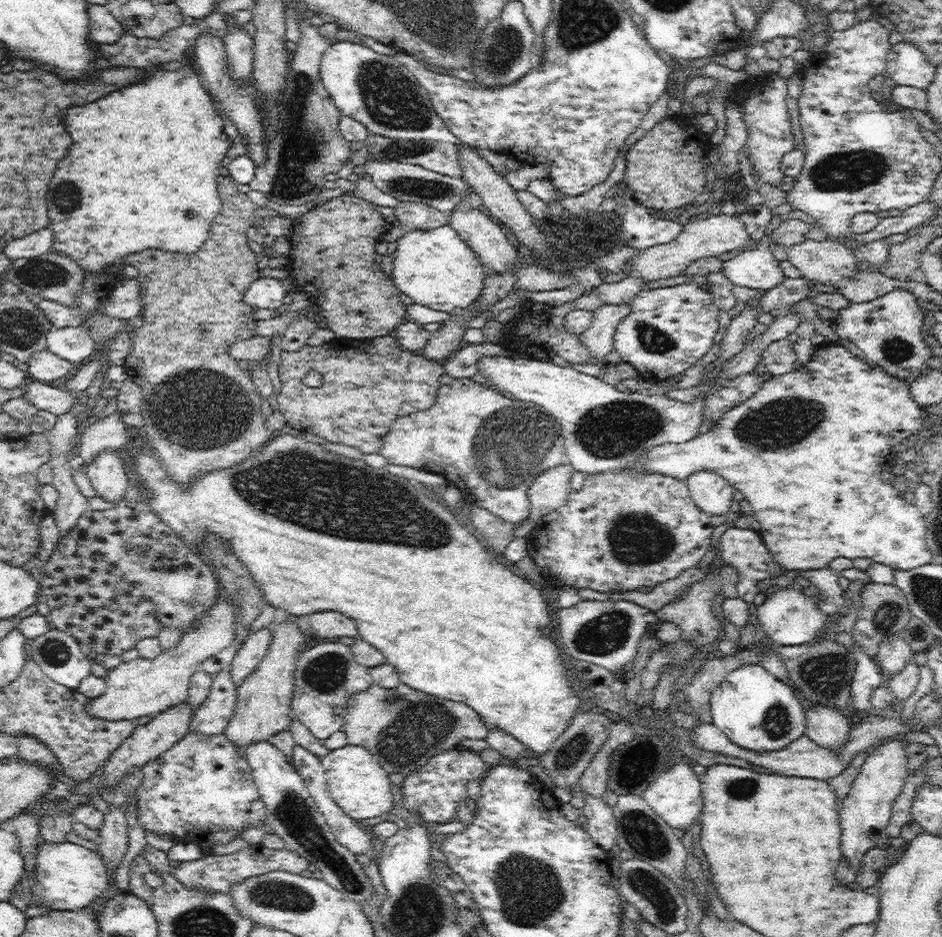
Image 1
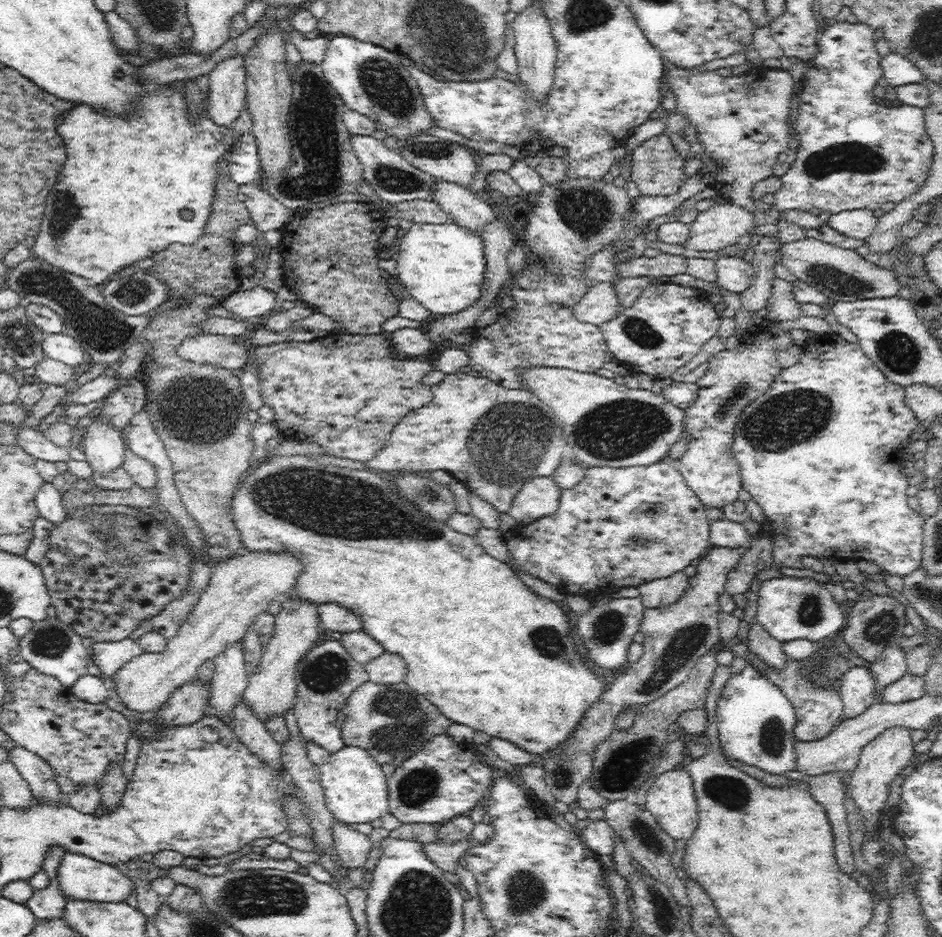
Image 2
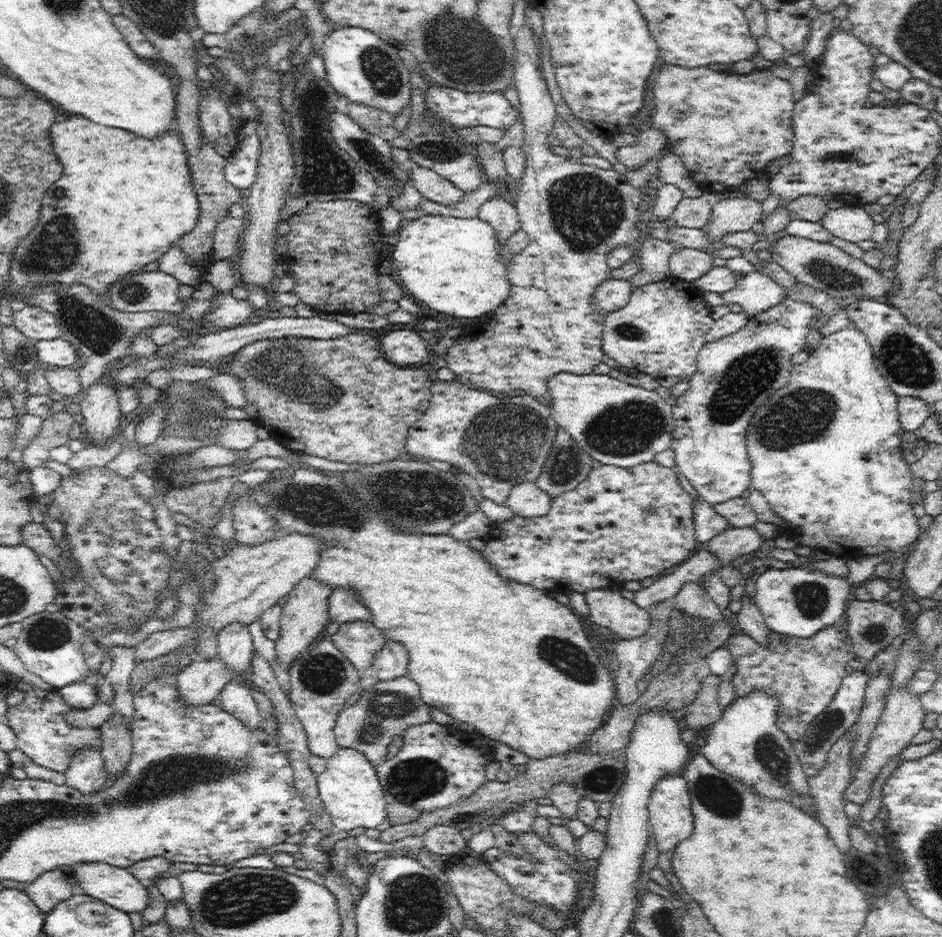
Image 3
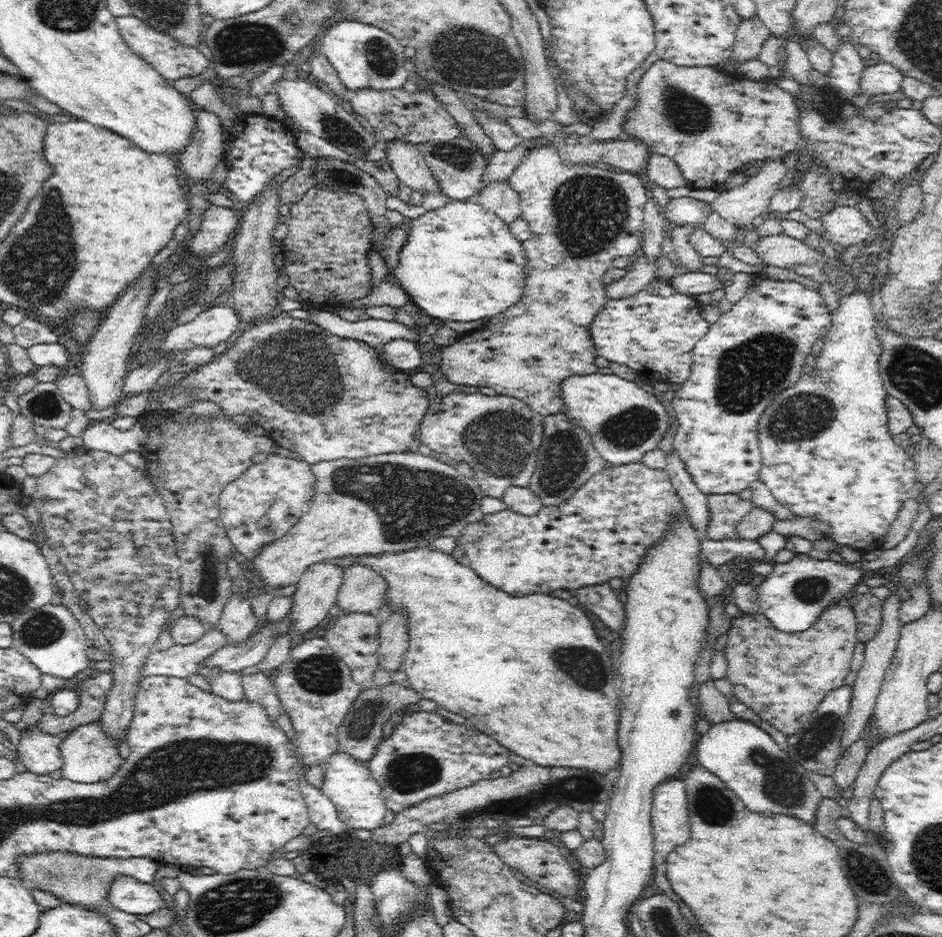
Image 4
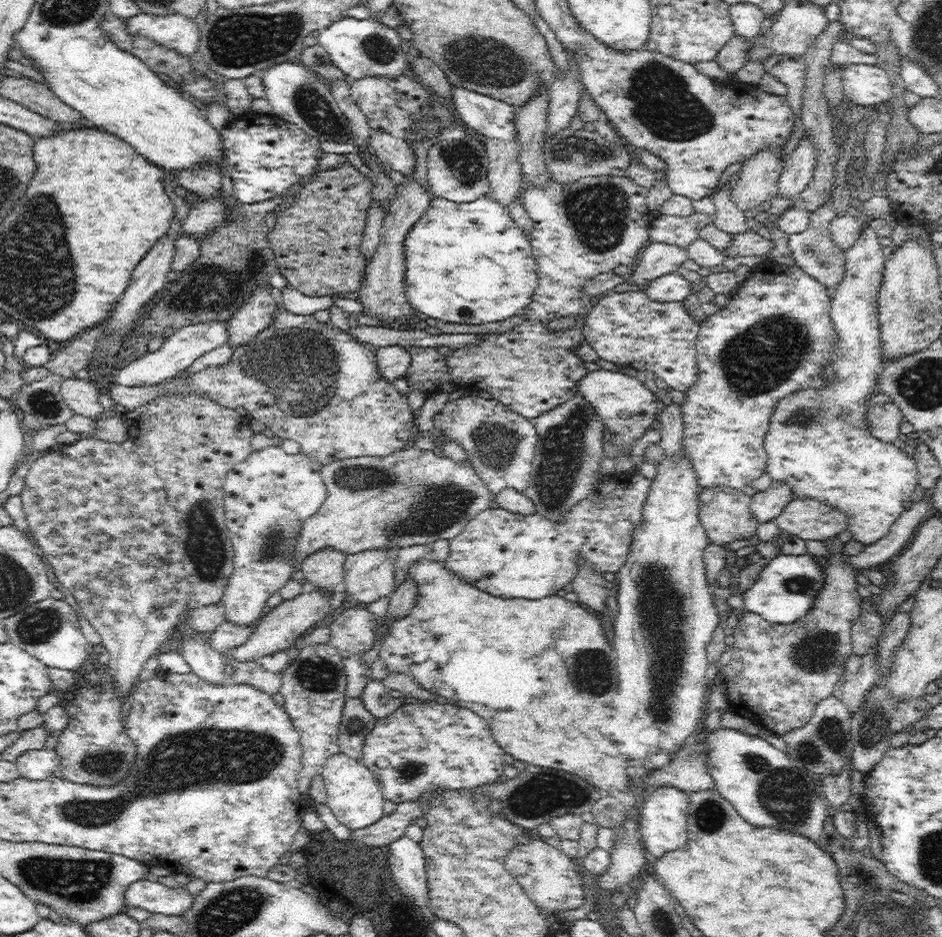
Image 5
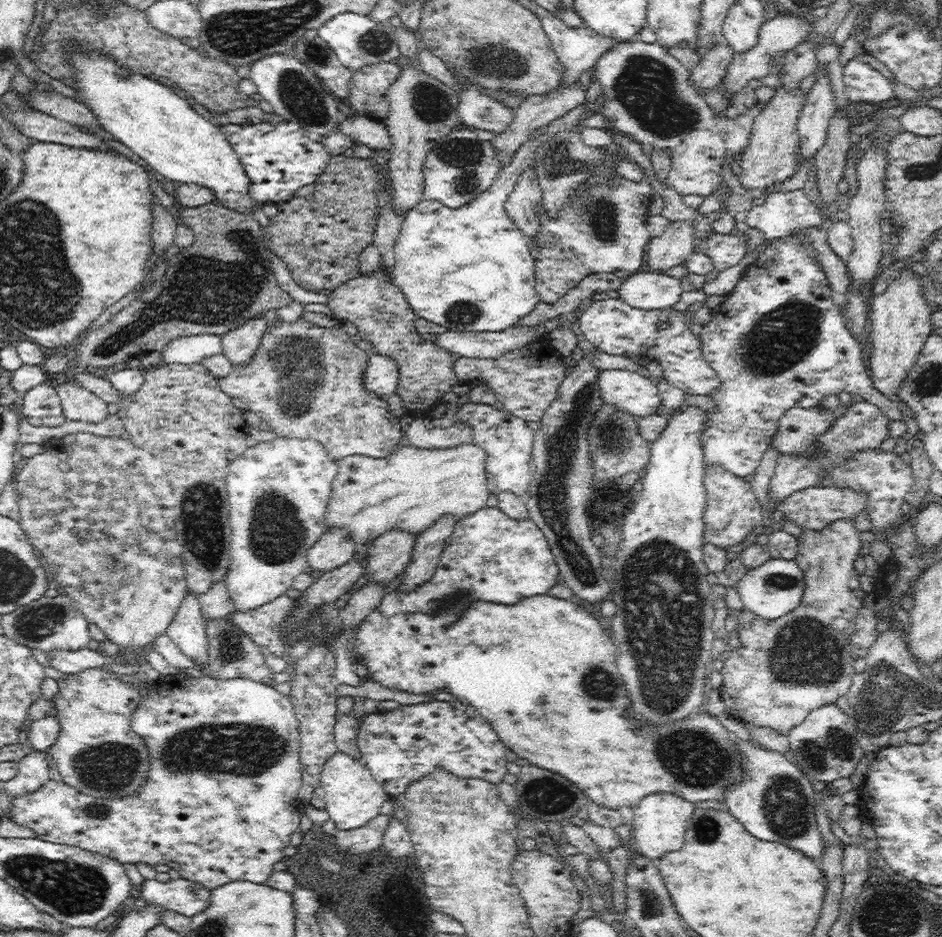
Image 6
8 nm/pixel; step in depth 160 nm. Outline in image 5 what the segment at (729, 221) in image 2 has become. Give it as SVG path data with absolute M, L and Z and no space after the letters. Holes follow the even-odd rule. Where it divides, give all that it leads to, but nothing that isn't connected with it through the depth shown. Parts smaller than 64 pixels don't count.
M769 147L742 163L740 178L731 190L731 201L740 210L752 210L777 195L785 165L785 161L778 158L782 148Z

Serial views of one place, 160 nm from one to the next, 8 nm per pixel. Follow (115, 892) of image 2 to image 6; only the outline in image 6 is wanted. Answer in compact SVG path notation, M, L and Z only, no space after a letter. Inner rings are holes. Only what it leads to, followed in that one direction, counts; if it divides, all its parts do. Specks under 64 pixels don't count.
M158 877L152 880L144 879L140 888L142 888L142 898L147 904L158 905L163 910L173 910L190 918L208 908L210 898L212 898L212 892L209 889L204 888L199 882L184 878L177 880L163 880Z

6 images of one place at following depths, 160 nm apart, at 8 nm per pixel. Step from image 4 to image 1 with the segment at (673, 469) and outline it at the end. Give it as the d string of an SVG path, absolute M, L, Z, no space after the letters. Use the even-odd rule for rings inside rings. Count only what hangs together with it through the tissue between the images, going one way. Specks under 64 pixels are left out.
M735 526L727 528L721 534L719 540L720 552L725 564L733 566L737 570L737 593L738 597L744 599L747 603L751 604L754 597L757 595L758 582L766 580L766 578L776 578L784 573L785 569L780 567L775 558L772 558L772 553L764 544L761 535L754 529L741 529Z

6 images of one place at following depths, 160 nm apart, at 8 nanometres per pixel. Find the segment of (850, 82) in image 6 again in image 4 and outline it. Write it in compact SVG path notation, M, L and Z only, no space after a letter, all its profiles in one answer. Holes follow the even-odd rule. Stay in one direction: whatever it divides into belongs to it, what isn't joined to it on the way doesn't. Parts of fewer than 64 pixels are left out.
M890 63L865 66L860 78L860 94L894 94L901 90L902 72Z

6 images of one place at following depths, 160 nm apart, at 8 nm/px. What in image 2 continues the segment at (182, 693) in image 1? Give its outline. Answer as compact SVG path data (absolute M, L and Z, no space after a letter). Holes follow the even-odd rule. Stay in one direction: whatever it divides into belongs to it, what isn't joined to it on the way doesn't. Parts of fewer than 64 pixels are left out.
M243 549L240 556L232 556L224 562L212 563L208 586L201 592L198 602L188 615L188 620L180 626L178 634L165 644L165 649L162 652L144 651L121 666L120 670L111 676L115 699L126 708L137 710L142 714L160 710L178 686L190 682L197 676L197 670L203 662L215 660L216 656L222 654L230 644L236 644L238 640L242 640L246 631L255 624L257 616L268 610L268 604L272 600L286 597L296 585L300 571L300 560L285 552L250 552Z

